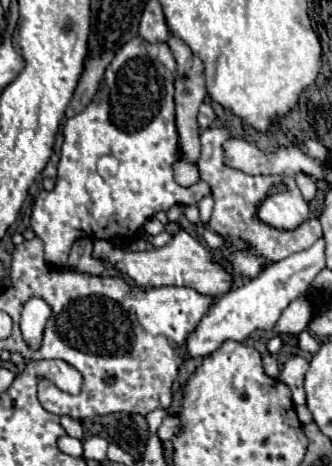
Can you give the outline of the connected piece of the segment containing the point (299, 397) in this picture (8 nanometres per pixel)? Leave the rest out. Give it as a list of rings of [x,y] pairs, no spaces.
[[[300,355],[290,357],[284,363],[284,369],[280,373],[280,381],[286,383],[292,391],[292,401],[294,405],[304,405],[306,403],[306,393],[304,393],[304,375],[308,371],[308,361]]]

